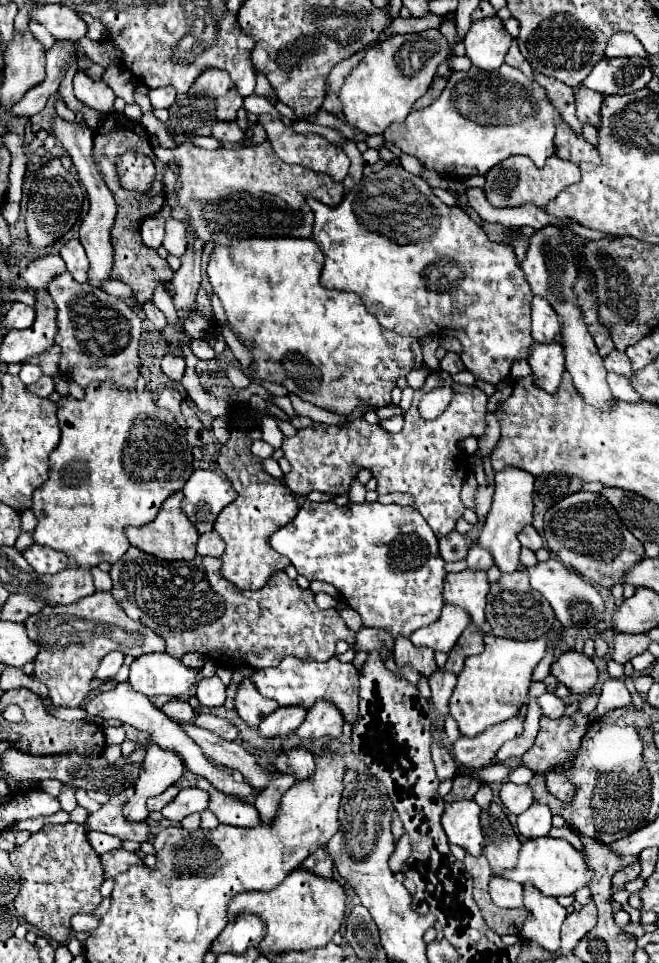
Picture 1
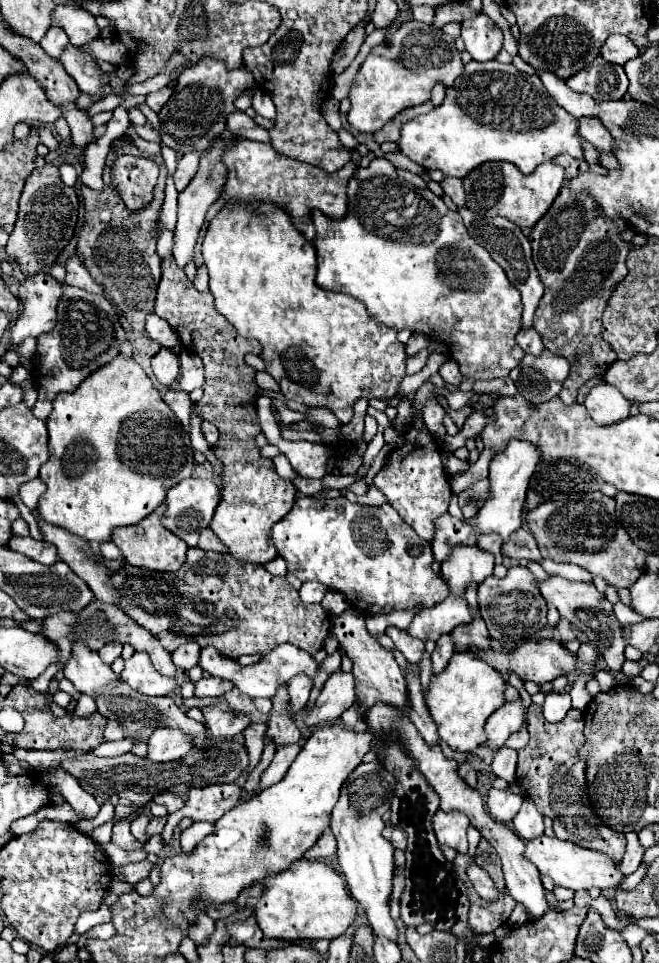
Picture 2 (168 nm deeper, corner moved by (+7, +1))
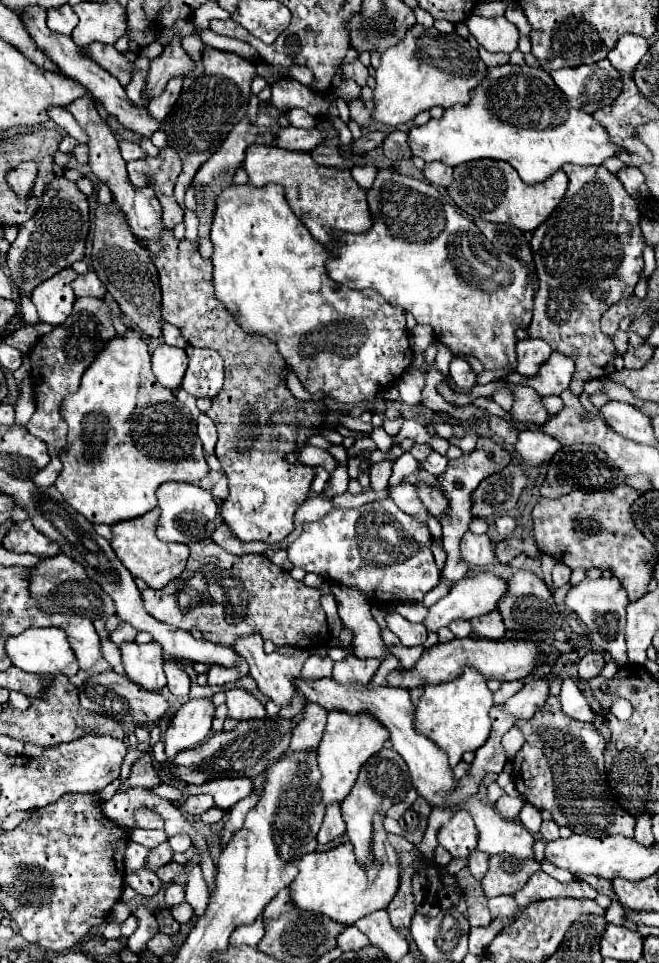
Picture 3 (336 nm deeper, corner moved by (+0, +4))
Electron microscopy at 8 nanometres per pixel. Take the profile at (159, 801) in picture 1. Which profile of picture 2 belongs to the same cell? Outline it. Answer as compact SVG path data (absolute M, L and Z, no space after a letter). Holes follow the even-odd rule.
M173 793L155 795L155 797L153 797L153 801L155 801L155 803L159 803L159 805L163 805L169 813L173 813L173 811L177 811L177 809L181 809L181 807L185 805L185 799L183 799L181 795L173 795Z

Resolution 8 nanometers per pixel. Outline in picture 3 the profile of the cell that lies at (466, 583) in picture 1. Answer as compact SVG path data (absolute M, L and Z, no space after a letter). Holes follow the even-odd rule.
M470 530L460 540L460 558L470 566L490 566L498 564L494 544L486 534L472 534Z

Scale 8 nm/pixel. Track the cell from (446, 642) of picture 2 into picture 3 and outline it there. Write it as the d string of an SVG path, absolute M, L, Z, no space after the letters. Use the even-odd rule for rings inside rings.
M456 620L456 622L452 622L448 628L454 632L456 638L466 638L466 636L470 636L470 632L472 632L472 626L470 626L468 620Z

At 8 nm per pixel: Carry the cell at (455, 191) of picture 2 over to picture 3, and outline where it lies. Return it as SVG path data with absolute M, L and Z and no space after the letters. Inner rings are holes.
M434 162L434 164L426 164L424 166L424 174L426 178L436 184L436 186L442 186L442 188L448 188L452 182L454 182L454 168L446 166L446 164L440 164L440 162Z

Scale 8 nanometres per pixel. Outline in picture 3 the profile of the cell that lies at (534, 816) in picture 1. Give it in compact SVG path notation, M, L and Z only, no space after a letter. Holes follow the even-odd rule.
M544 820L540 826L540 834L544 840L556 840L558 838L558 824L554 820Z

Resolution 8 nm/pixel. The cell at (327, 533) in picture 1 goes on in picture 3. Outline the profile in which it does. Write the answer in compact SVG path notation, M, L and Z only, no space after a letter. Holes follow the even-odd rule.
M390 498L376 500L372 504L360 506L360 508L332 508L326 516L304 522L302 534L288 544L286 548L288 558L294 566L314 572L322 576L328 582L358 588L370 602L420 602L426 592L438 586L440 582L440 570L434 564L432 556L432 536L426 524L414 520L412 516L406 516Z

